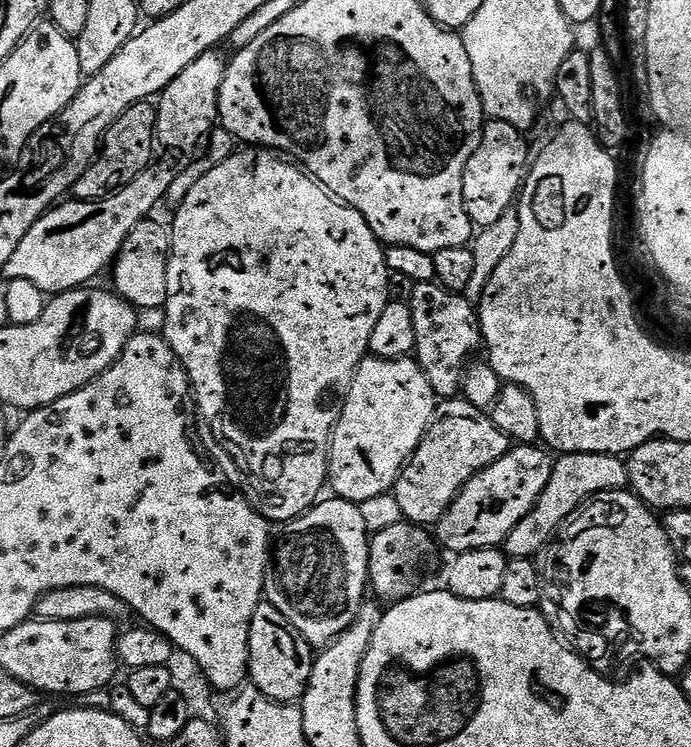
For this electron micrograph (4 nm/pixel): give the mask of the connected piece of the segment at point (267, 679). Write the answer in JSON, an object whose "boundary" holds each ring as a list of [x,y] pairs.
{"boundary":[[[262,602],[258,610],[254,610],[254,618],[250,622],[250,654],[248,655],[248,675],[251,683],[255,684],[266,698],[274,698],[283,704],[299,702],[304,698],[304,691],[308,689],[308,679],[312,673],[314,659],[313,645],[297,630],[296,627],[273,604]]]}

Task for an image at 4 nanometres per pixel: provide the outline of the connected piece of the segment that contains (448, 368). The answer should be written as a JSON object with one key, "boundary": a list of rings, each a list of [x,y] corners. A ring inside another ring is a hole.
{"boundary":[[[435,282],[418,284],[411,289],[416,351],[414,359],[426,374],[437,397],[452,398],[463,389],[466,373],[476,351],[481,351],[480,318],[477,309],[464,295],[447,292]]]}

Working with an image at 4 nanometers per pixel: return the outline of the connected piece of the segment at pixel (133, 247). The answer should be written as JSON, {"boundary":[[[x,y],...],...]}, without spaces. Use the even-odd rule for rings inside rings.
{"boundary":[[[155,219],[143,220],[120,246],[114,263],[111,265],[112,280],[116,295],[128,301],[133,308],[163,309],[168,300],[168,257],[170,255],[170,232],[167,227],[155,224]]]}

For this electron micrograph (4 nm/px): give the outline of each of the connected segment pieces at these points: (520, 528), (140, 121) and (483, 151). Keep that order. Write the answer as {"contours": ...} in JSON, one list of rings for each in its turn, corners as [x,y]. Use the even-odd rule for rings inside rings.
{"contours":[[[[593,452],[563,453],[553,463],[550,482],[546,482],[546,490],[542,490],[538,502],[534,502],[530,514],[526,514],[526,518],[522,518],[522,522],[518,522],[518,526],[514,526],[514,530],[510,530],[505,538],[502,545],[504,555],[513,560],[539,557],[539,552],[551,542],[552,535],[556,531],[559,533],[569,523],[570,517],[581,505],[599,496],[601,492],[628,487],[628,466],[621,457]]],[[[151,103],[135,104],[114,122],[114,126],[104,135],[102,147],[91,168],[78,178],[71,195],[77,200],[99,200],[117,188],[129,184],[141,168],[153,159],[156,144],[156,109]]],[[[489,119],[485,123],[478,150],[470,154],[470,162],[466,162],[466,174],[462,178],[466,214],[477,229],[493,226],[508,208],[517,203],[530,167],[528,140],[524,136],[527,135],[521,129],[510,126],[510,122]]]]}

